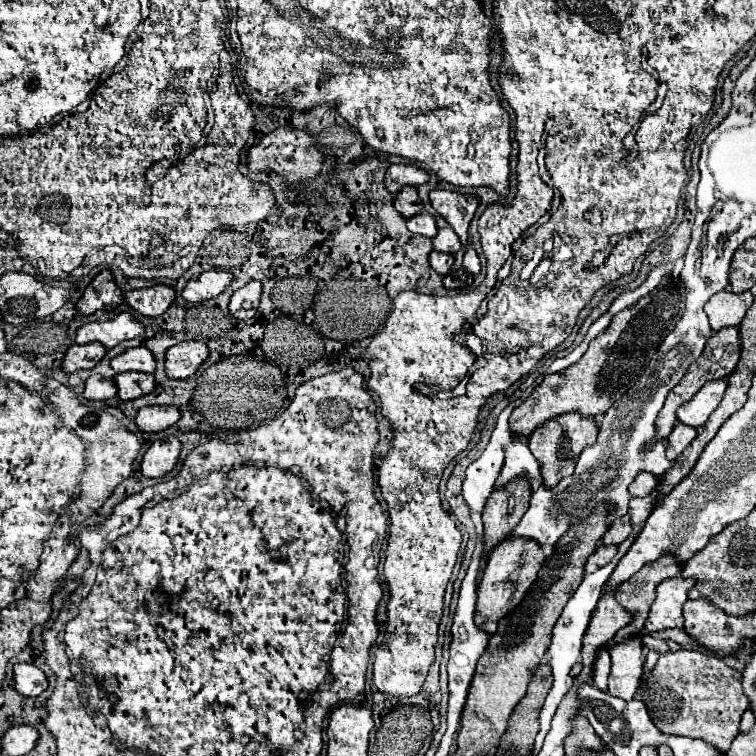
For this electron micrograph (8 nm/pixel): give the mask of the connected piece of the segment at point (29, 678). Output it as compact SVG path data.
M18 663L14 665L14 689L26 697L36 697L48 687L46 675L28 663Z

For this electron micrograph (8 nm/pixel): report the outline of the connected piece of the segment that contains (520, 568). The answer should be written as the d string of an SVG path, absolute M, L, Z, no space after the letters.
M508 537L506 541L500 541L486 561L486 569L482 573L482 579L478 583L478 599L476 599L476 613L474 621L478 629L486 633L494 633L494 627L506 613L512 613L520 603L522 597L530 591L532 581L536 581L538 571L544 565L544 553L542 547L534 539L526 537Z

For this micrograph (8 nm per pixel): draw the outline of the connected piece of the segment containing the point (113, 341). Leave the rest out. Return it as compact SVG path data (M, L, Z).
M126 311L126 313L120 313L116 315L114 319L110 321L94 321L94 323L88 323L88 325L82 325L78 331L76 331L76 337L74 337L74 343L78 345L86 345L86 343L102 343L106 347L114 347L118 345L120 341L124 339L132 339L132 337L138 337L144 333L144 327Z

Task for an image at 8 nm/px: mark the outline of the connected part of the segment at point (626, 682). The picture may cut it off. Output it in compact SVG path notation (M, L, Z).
M632 637L618 645L610 647L612 657L612 671L608 677L608 691L620 699L630 701L634 691L640 685L642 675L642 659L640 659L642 643L640 637Z

